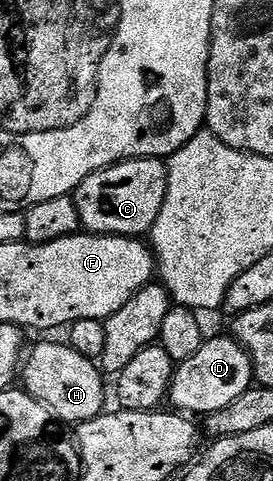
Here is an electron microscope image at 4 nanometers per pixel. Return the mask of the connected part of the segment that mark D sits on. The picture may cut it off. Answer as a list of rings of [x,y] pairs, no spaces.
[[[209,337],[199,349],[199,353],[195,353],[195,357],[187,357],[187,361],[176,364],[169,386],[168,402],[174,403],[172,406],[178,412],[204,417],[219,409],[227,409],[231,401],[236,401],[248,387],[254,386],[254,383],[253,362],[249,360],[249,354],[244,347],[232,337]]]

